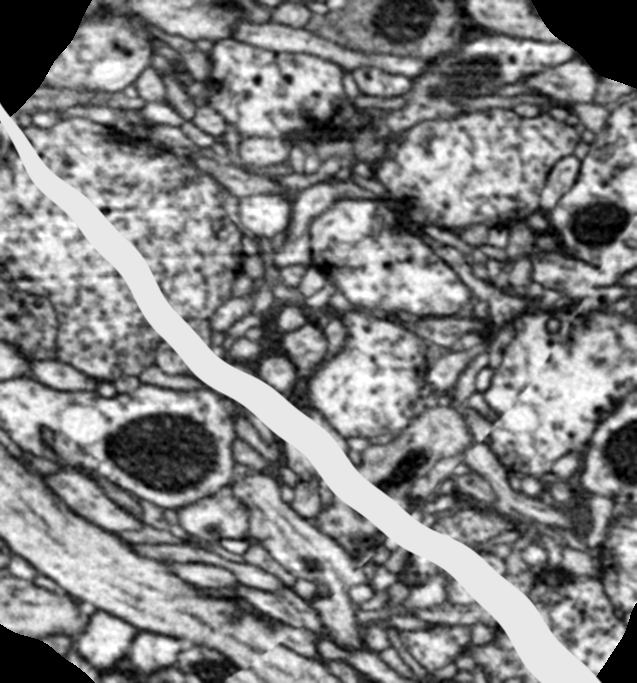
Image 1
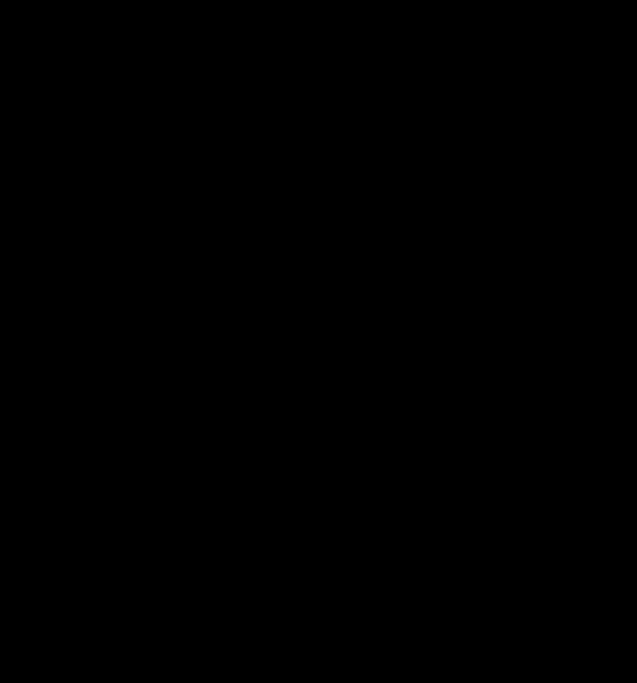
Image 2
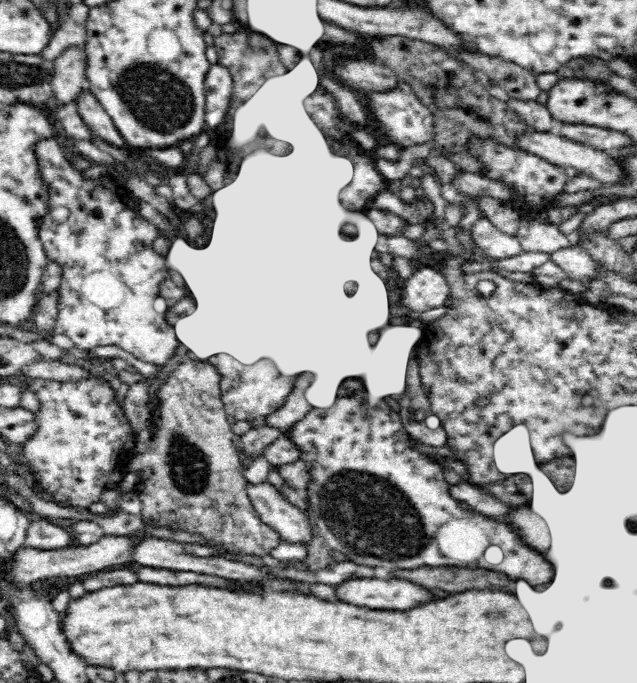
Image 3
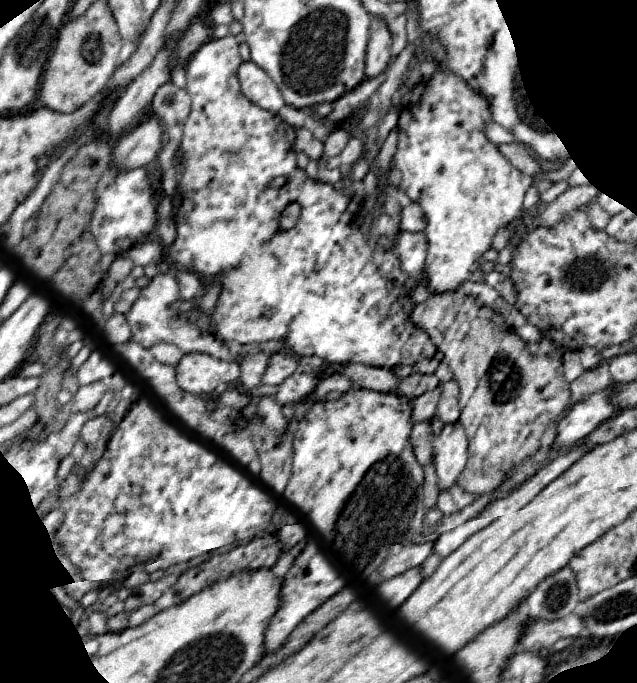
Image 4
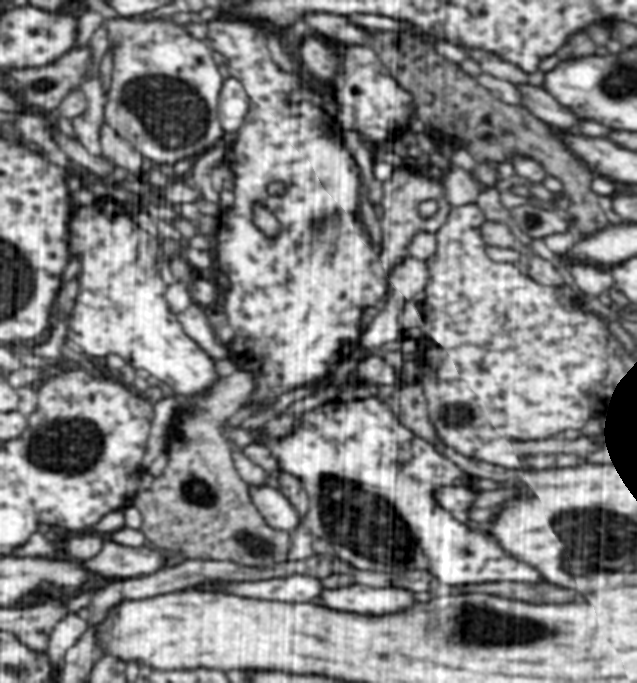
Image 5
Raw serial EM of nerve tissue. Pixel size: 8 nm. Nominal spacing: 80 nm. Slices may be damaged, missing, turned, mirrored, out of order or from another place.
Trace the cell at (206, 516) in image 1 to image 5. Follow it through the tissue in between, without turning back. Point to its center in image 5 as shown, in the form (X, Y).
(276, 511)

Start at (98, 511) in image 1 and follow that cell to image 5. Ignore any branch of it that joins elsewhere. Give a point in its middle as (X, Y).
(359, 599)

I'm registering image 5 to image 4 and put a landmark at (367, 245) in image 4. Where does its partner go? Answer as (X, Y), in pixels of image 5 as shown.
(228, 297)

